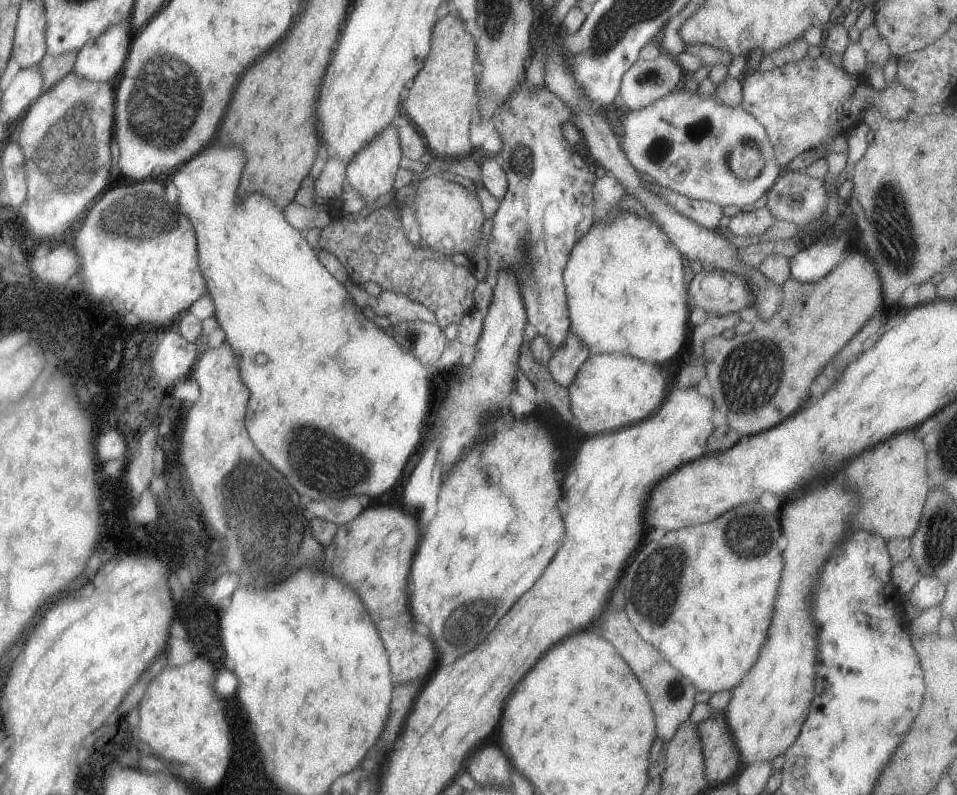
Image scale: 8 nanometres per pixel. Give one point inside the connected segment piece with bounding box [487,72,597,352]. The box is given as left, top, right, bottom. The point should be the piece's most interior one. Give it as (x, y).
(549, 205)

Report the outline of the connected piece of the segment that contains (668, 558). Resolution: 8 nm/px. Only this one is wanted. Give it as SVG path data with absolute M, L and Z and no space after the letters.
M752 502L752 504L738 505L738 508L732 508L730 512L726 512L724 516L700 523L699 525L681 528L675 531L668 531L660 538L644 544L636 554L632 564L626 568L626 584L624 584L624 600L626 600L626 614L630 618L630 622L634 624L634 628L638 630L638 634L648 640L650 644L654 644L658 650L667 658L667 662L672 664L675 669L679 670L697 688L697 690L705 690L712 694L720 691L732 690L741 678L753 667L755 660L758 658L761 646L765 643L769 626L772 620L772 606L776 600L776 590L780 584L780 572L782 572L782 556L776 548L776 540L770 538L778 538L780 536L780 524L776 520L776 516L768 514L760 502Z

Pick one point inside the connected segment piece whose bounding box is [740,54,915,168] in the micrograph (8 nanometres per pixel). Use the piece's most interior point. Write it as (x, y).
(804, 106)

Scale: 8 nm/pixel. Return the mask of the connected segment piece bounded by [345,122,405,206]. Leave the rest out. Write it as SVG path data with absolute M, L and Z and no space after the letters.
M392 122L347 162L345 178L347 189L359 192L365 200L365 206L371 205L379 196L392 190L396 172L404 162L399 134L396 125Z

